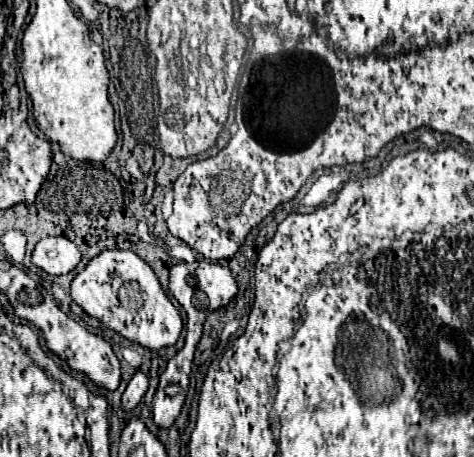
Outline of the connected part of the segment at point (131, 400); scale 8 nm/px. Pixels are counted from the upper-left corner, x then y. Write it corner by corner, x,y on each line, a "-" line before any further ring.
137,371
137,373
133,375
133,379
129,381
125,393
123,393
123,409
125,409
125,411
131,411
131,409
135,409
135,407
141,403
143,395
147,393
147,385
149,385
147,375
141,373
141,371

